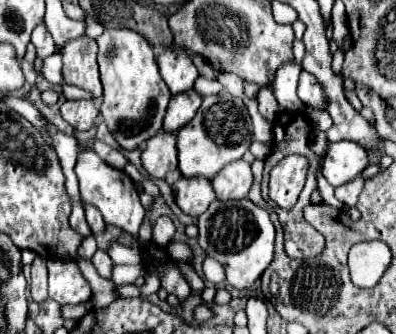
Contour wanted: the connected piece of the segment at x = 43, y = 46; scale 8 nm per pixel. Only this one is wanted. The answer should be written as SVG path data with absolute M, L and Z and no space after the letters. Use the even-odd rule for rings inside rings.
M41 25L41 27L35 27L33 29L33 35L31 35L31 43L35 45L35 51L37 51L37 59L45 59L53 53L55 49L55 41L53 37L49 35L47 27Z

